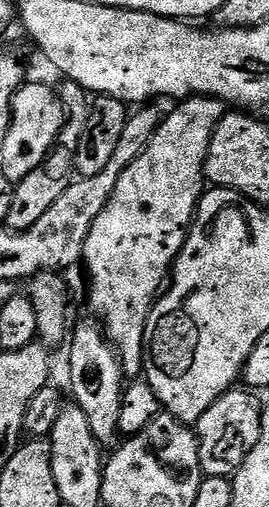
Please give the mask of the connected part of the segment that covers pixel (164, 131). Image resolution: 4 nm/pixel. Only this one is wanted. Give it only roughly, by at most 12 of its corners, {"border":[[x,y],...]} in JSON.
{"border":[[226,112],[161,120],[94,219],[88,301],[128,379]]}

